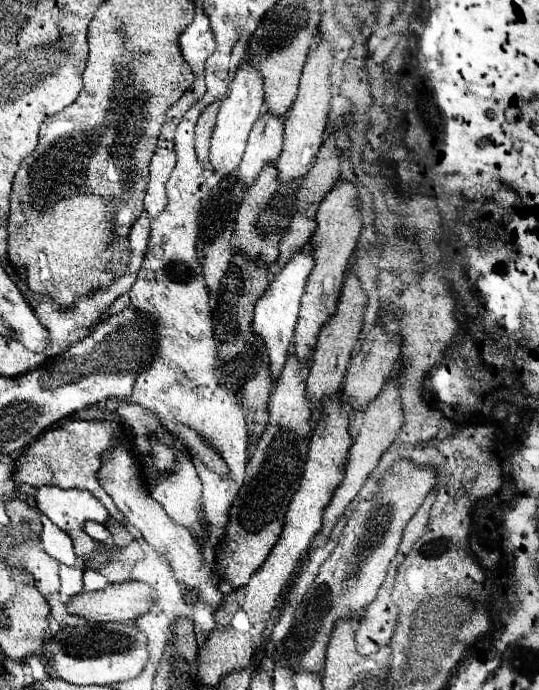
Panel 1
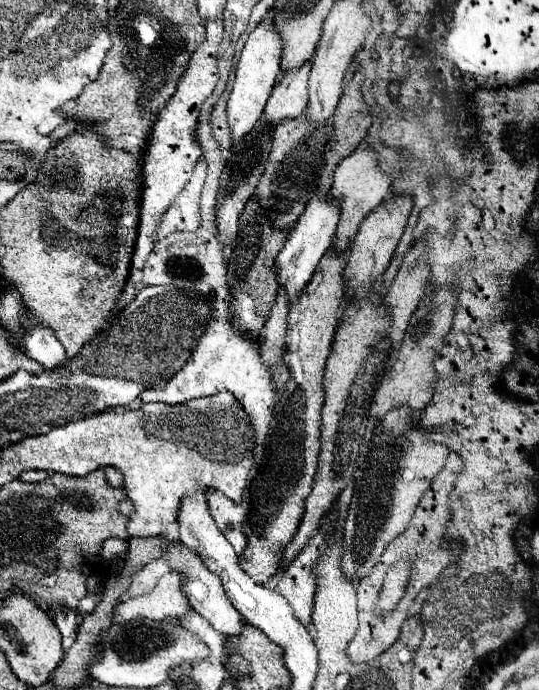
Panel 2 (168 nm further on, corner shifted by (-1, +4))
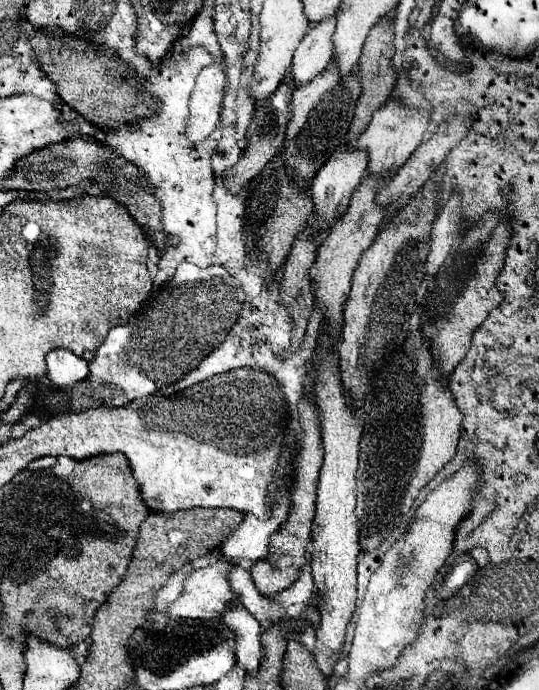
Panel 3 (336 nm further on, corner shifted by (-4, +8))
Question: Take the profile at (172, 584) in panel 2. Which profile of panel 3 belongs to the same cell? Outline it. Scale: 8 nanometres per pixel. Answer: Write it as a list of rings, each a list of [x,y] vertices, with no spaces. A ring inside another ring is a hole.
[[[228,561],[194,569],[186,575],[180,597],[170,603],[168,613],[184,619],[218,619],[228,603],[236,603],[226,573]]]

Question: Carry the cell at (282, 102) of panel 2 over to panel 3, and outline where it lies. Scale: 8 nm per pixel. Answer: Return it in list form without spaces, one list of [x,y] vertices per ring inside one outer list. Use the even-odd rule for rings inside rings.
[[[326,19],[326,23],[318,23],[318,27],[312,27],[300,41],[290,67],[296,87],[310,83],[316,75],[320,75],[328,67],[332,33],[334,19]]]

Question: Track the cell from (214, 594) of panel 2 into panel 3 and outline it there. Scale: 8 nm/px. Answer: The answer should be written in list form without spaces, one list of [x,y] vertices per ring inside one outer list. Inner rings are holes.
[[[230,603],[224,613],[220,615],[220,621],[234,631],[236,637],[236,659],[238,663],[244,665],[246,671],[256,673],[258,663],[262,659],[262,647],[260,647],[260,633],[262,633],[262,625],[242,607],[238,607],[236,603]]]

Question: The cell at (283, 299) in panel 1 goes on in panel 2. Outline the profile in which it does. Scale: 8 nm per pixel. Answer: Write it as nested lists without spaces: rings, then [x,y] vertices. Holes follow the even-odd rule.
[[[311,197],[309,203],[305,205],[305,211],[299,217],[297,225],[289,233],[285,247],[277,257],[277,273],[279,273],[279,285],[283,285],[287,289],[287,295],[289,295],[291,303],[299,297],[299,293],[303,291],[303,285],[307,283],[307,279],[311,279],[311,275],[315,273],[315,267],[317,267],[319,259],[329,251],[329,247],[335,239],[339,213],[341,213],[339,199]]]

